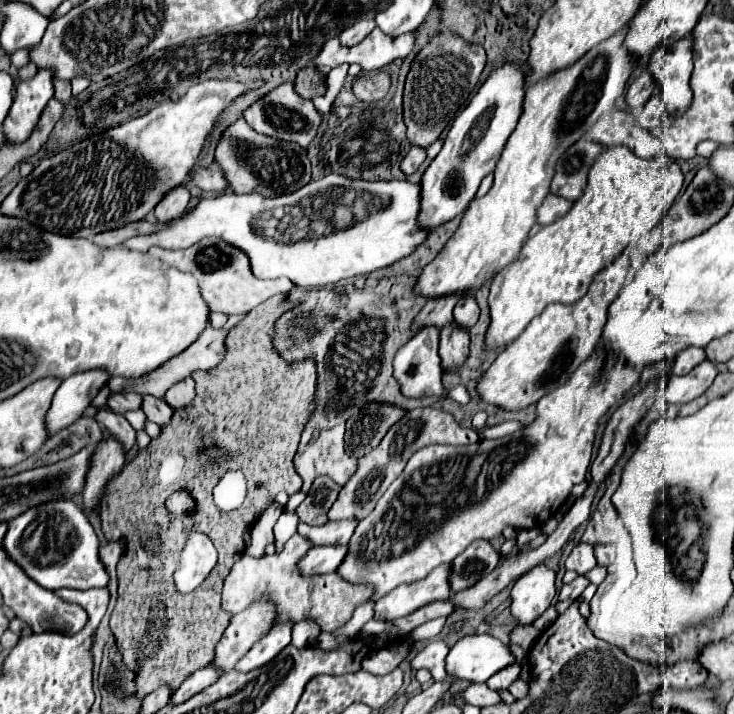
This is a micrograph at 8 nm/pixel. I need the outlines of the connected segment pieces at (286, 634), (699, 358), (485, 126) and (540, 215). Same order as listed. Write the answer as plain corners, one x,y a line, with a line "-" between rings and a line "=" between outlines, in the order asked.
284,621
278,623
270,629
270,633
266,637
262,637
238,663
236,669
246,673
252,669
258,669
262,665
266,665
268,661
272,661
288,643
290,643
290,635
292,635
292,621
=
686,347
686,349
682,349
682,353
678,353
678,357
674,359
672,375
686,375
686,373
690,373
698,363
702,363
704,359
706,359
704,349
700,349
700,347
=
500,65
488,75
466,109
454,119
440,153
422,175
422,211
418,217
422,229
432,231
460,215
474,199
480,181
494,171
498,157
522,115
524,85
526,69
522,65
=
548,195
542,205
538,207
538,213
536,213
536,221
540,225
550,225
552,221
556,221
558,217
562,217
568,209
572,207
570,201
564,201
562,197
558,195

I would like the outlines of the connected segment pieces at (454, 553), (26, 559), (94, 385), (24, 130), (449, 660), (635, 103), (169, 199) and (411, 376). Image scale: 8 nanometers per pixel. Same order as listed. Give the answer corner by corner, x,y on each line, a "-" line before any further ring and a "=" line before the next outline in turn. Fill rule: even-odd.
598,343
588,361
584,361
580,369
572,373
566,385
554,393
546,393
546,397
538,401
538,417
534,423
526,425
524,431
518,431
504,439
476,441
474,445
428,445
416,451
404,471
380,497
374,511
358,523
356,533
350,539
350,551
340,565
338,575
352,583
374,585
376,593
372,601
378,601
396,585
420,581
440,563
454,561
454,557
458,557
472,541
490,541
494,537
500,537
506,525
520,529
542,527
568,501
572,485
584,481
592,459
592,443
598,419
614,403
618,403
626,389
632,387
632,375
628,373
628,377
624,377
622,367
628,365
618,361
614,363
614,355
604,351
602,343
-
600,363
606,363
606,367
600,369
=
48,501
14,517
4,537
4,549
44,589
108,587
110,575
98,555
98,537
74,501
=
92,369
84,373
74,373
62,381
58,387
52,407
48,411
48,433
54,435
56,431
72,425
92,403
98,391
106,385
110,375
102,369
=
38,69
38,73
32,79
20,81
14,95
14,105
10,107
10,113
2,125
6,141
26,141
34,127
38,125
38,119
42,115
42,109
48,105
48,101
54,97
54,69
=
466,635
450,649
446,657
446,669
456,677
468,679
470,683
486,683
494,673
506,669
512,663
516,663
516,657
512,655
510,647
490,635
=
644,69
628,87
626,91
626,105
630,109
640,109
652,95
654,89
654,79
650,77
650,73
=
184,185
172,189
172,191
162,199
162,203
154,209
156,221
174,221
174,219
182,217
184,211
186,211
188,201
190,201
190,193
188,193
188,189
186,189
=
430,325
420,329
398,353
394,359
394,377
398,379
402,393
408,397
426,397
426,395
442,395
442,365
438,357
438,337
440,329

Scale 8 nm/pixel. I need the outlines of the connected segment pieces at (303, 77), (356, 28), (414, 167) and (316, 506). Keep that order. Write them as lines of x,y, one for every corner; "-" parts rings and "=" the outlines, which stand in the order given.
306,67
306,69
302,69
300,73
298,73
298,77
296,77
296,81
294,81
294,89
296,89
296,93
300,95
300,97
304,97
304,99
314,99
316,95
322,95
322,91
326,89
324,83
326,79
316,71
316,69
312,69
312,67
=
358,19
356,23
352,23
350,27
346,27
340,33
340,43
346,47
354,47
358,45
371,31
376,27
375,21
=
410,147
410,151
406,153
406,157
400,161
400,169
406,175
412,175
418,171
420,163
426,159
426,149
422,147
=
318,477
310,487
308,497
298,507
298,517
302,519
302,523
312,527
328,523
328,511
330,505
336,501
338,491
340,487
332,479

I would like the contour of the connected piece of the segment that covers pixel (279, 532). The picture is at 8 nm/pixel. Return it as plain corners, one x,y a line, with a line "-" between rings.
284,511
280,515
280,519
274,525
274,545
276,545
276,553
280,553
282,547
284,547
284,543
296,533
296,525
298,525
296,511

